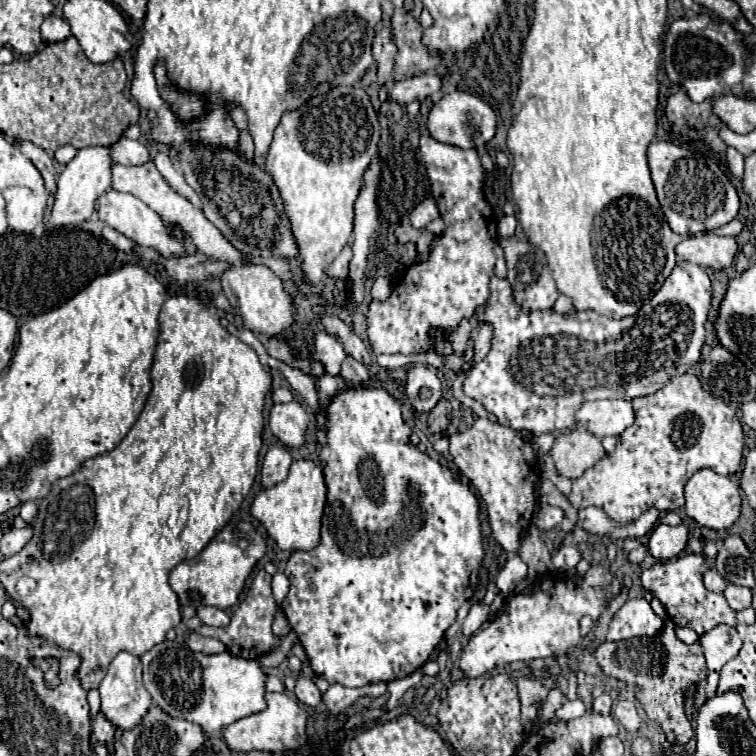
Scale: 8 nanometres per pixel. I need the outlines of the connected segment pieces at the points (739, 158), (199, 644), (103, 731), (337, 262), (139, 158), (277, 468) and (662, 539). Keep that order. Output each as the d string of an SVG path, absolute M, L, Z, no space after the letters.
M728 146L725 151L726 162L731 173L739 180L743 177L744 157L736 149Z
M192 631L190 633L190 639L188 639L188 647L192 651L200 651L200 653L206 653L206 655L212 655L212 653L222 653L226 651L226 647L218 641L218 639L210 639L210 637L202 637L200 633Z
M102 711L92 721L92 735L102 743L108 743L114 737L114 725L106 719L106 715Z
M348 241L348 245L340 251L340 255L332 261L332 265L328 267L328 275L336 277L336 279L344 279L348 277L348 263L352 259L352 241Z
M122 137L110 149L112 149L112 157L116 157L116 161L124 165L144 165L150 161L150 153L146 145L142 145L140 141L130 141Z
M272 445L264 455L262 463L262 487L272 487L278 481L284 481L292 463L292 455L282 445Z
M658 525L648 541L648 551L652 556L660 561L670 560L678 557L688 541L688 529L686 525Z

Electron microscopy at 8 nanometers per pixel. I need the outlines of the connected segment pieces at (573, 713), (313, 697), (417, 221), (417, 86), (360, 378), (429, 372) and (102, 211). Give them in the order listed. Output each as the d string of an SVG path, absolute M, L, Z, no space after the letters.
M574 699L574 701L568 701L564 703L558 711L556 711L556 717L560 717L562 721L568 721L568 719L576 719L576 717L582 717L586 715L588 707L582 699Z
M308 661L302 663L300 675L296 679L296 697L300 703L310 705L310 707L316 707L322 701L322 693L318 691L318 687L314 683L314 671Z
M428 197L428 201L422 201L412 213L410 213L410 221L412 221L412 227L414 229L426 229L426 225L440 217L438 213L438 207L436 207L436 201L432 197Z
M414 75L402 81L392 81L392 85L388 87L388 95L398 101L400 105L404 103L412 103L412 101L422 101L424 97L436 93L440 89L440 79L436 75Z
M346 357L344 359L340 377L344 381L348 381L348 383L354 383L354 385L360 385L360 383L368 383L370 381L370 375L368 375L366 365L360 363L360 361L356 361L354 357Z
M414 365L406 373L406 393L418 413L428 413L442 397L442 383L434 369L426 365Z
M108 189L104 195L100 195L96 199L96 213L98 213L98 219L102 219L110 227L114 227L118 233L126 235L128 239L132 239L132 241L136 241L144 247L154 247L164 257L174 257L174 255L184 253L184 241L168 235L166 229L164 229L162 217L130 193L120 193L120 191Z

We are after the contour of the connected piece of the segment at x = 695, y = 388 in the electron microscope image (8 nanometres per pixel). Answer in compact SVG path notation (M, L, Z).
M684 373L680 377L672 377L660 391L648 397L638 397L632 401L632 405L636 411L636 421L618 437L616 449L612 453L606 453L582 477L572 481L572 493L568 501L576 509L596 505L602 507L614 521L628 523L650 507L656 507L662 513L684 507L684 485L696 471L704 467L714 469L720 475L734 475L740 469L744 435L738 415L724 401L704 391L696 375Z

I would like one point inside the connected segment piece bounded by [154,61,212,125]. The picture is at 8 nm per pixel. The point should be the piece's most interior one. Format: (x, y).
(188, 106)

